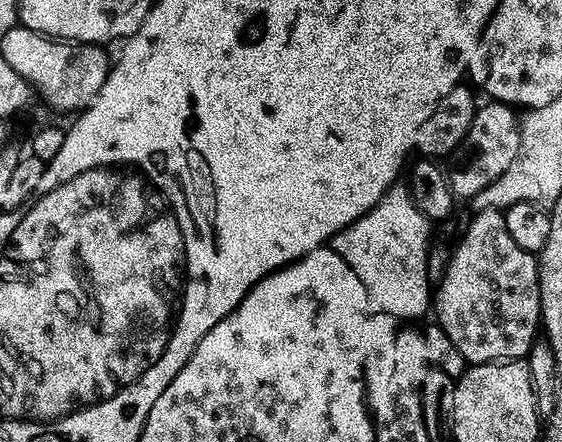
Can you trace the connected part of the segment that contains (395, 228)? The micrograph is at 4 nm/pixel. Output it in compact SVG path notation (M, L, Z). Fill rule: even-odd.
M398 182L388 188L379 202L367 214L351 222L333 235L331 246L341 255L343 262L359 274L359 282L369 295L369 303L383 314L396 317L398 321L413 320L428 313L431 308L431 285L427 274L427 254L431 239L431 221L415 206L408 183Z

